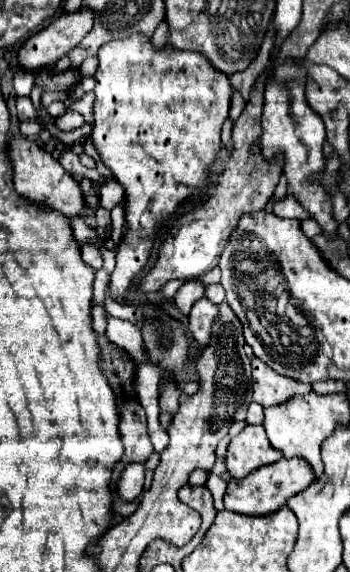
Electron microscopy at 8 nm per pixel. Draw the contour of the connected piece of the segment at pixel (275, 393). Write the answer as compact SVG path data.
M252 358L252 376L254 376L254 402L272 408L280 406L294 396L304 396L310 392L310 384L300 384L292 378L276 374L260 358Z

